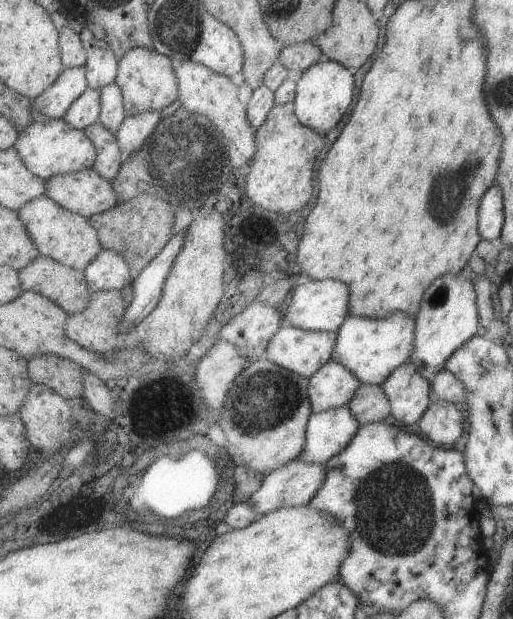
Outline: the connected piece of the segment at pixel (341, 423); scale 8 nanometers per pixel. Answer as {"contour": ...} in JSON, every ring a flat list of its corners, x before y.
{"contour":[[350,406,314,413,309,424,308,446,300,457,311,463,328,463,349,448,363,424]]}

